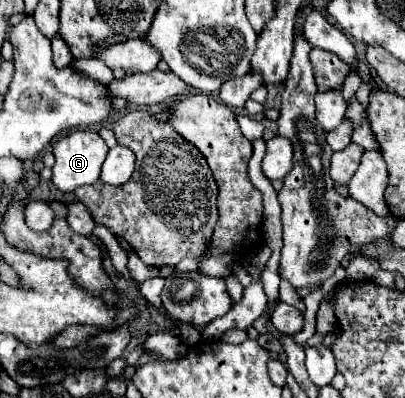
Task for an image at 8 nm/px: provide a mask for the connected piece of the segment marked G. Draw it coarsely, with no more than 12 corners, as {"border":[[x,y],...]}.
{"border":[[94,128],[54,144],[52,182],[62,192],[100,180],[108,152]]}

